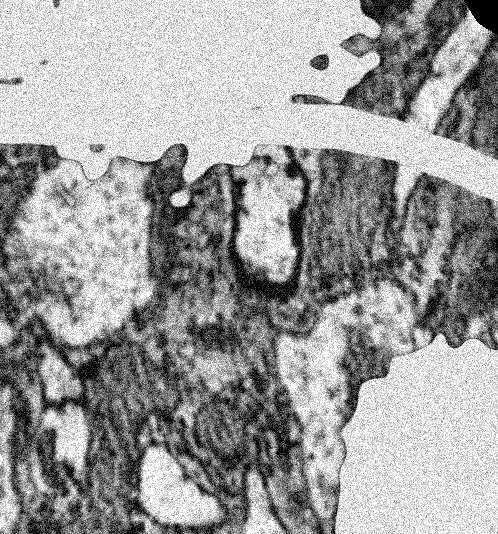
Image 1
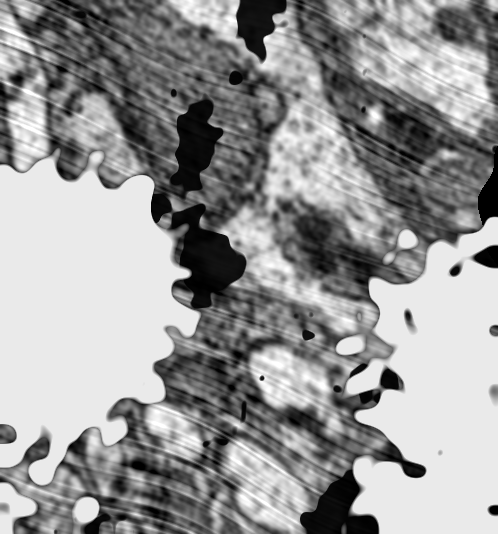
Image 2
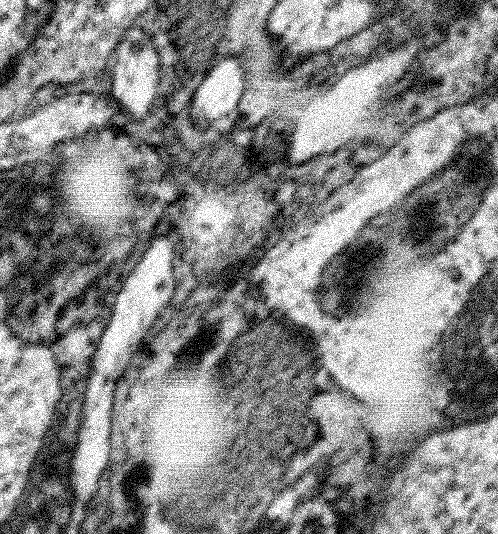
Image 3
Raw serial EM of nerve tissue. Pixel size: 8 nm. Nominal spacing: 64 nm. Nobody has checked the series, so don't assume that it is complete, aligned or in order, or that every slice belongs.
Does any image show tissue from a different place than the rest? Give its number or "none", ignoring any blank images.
none

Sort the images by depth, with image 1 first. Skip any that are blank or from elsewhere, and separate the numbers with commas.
1, 3, 2

